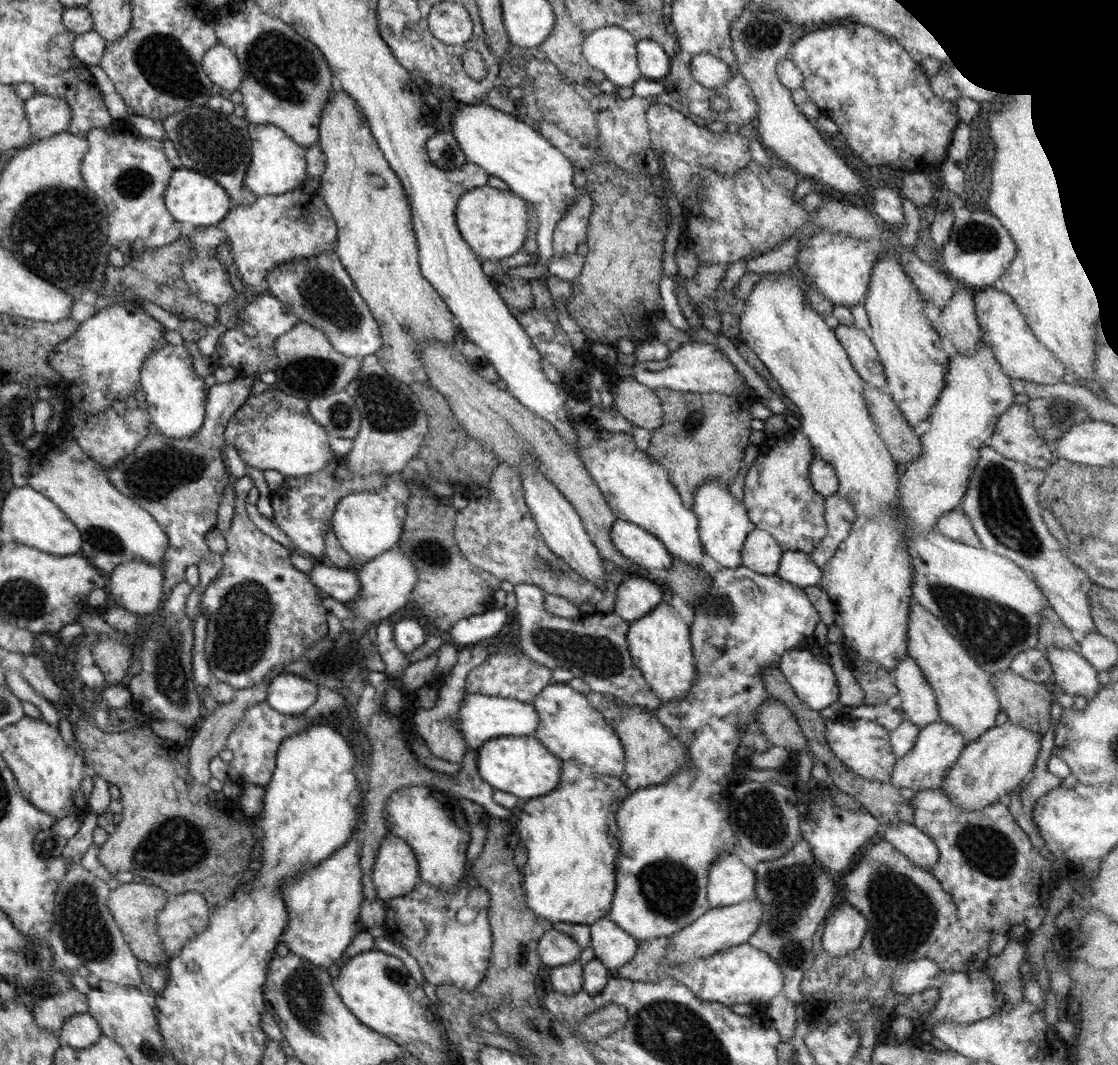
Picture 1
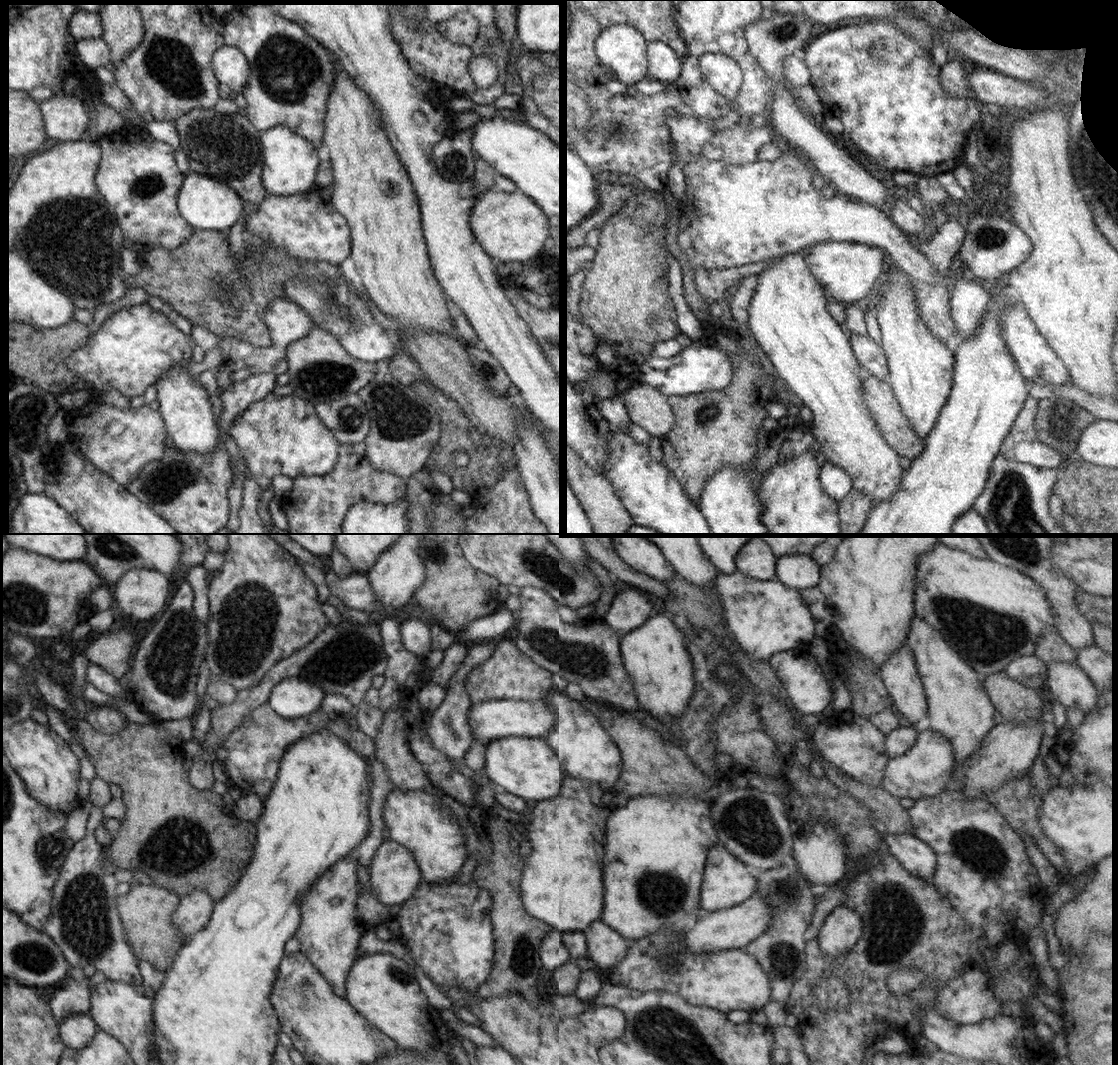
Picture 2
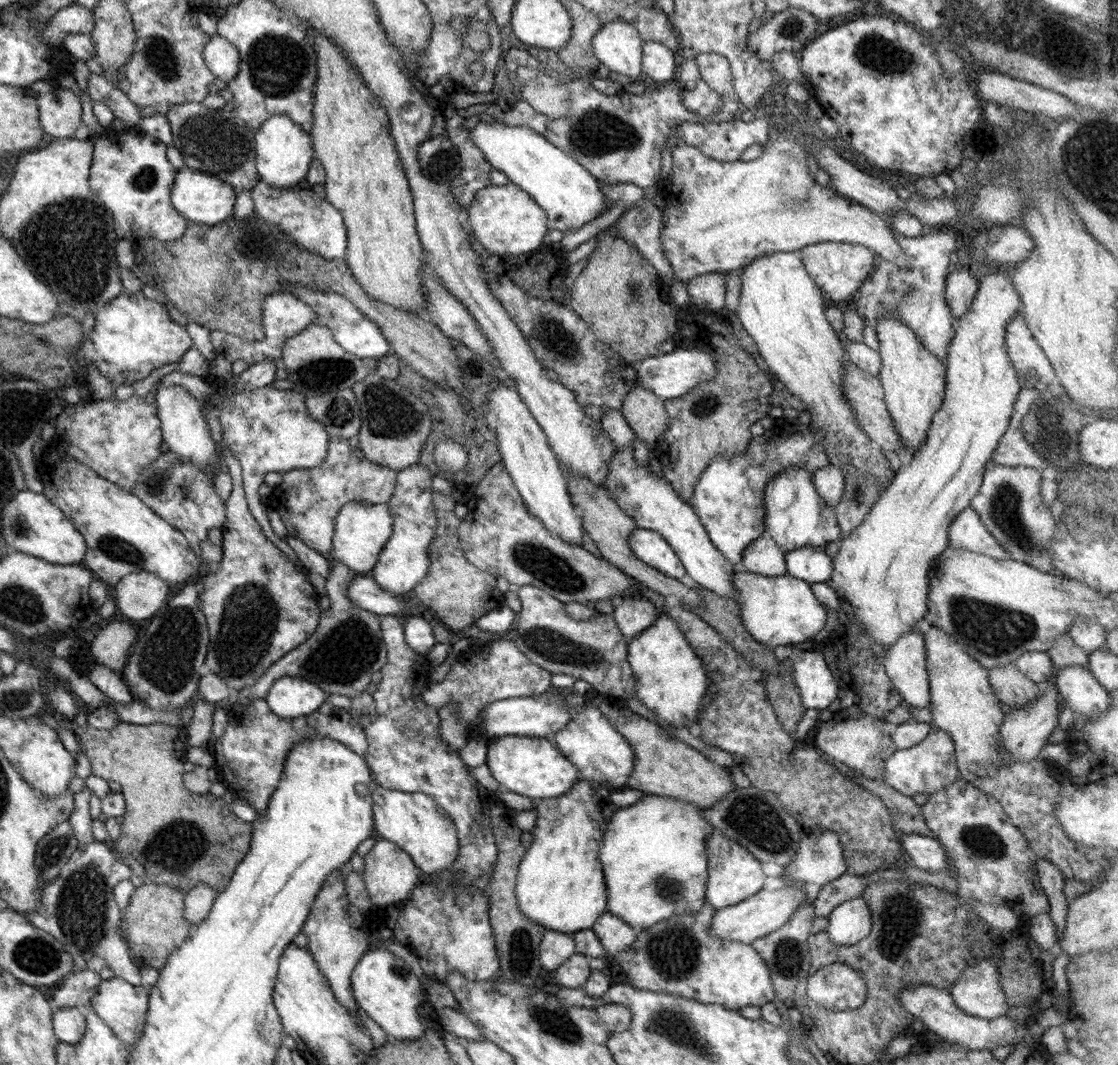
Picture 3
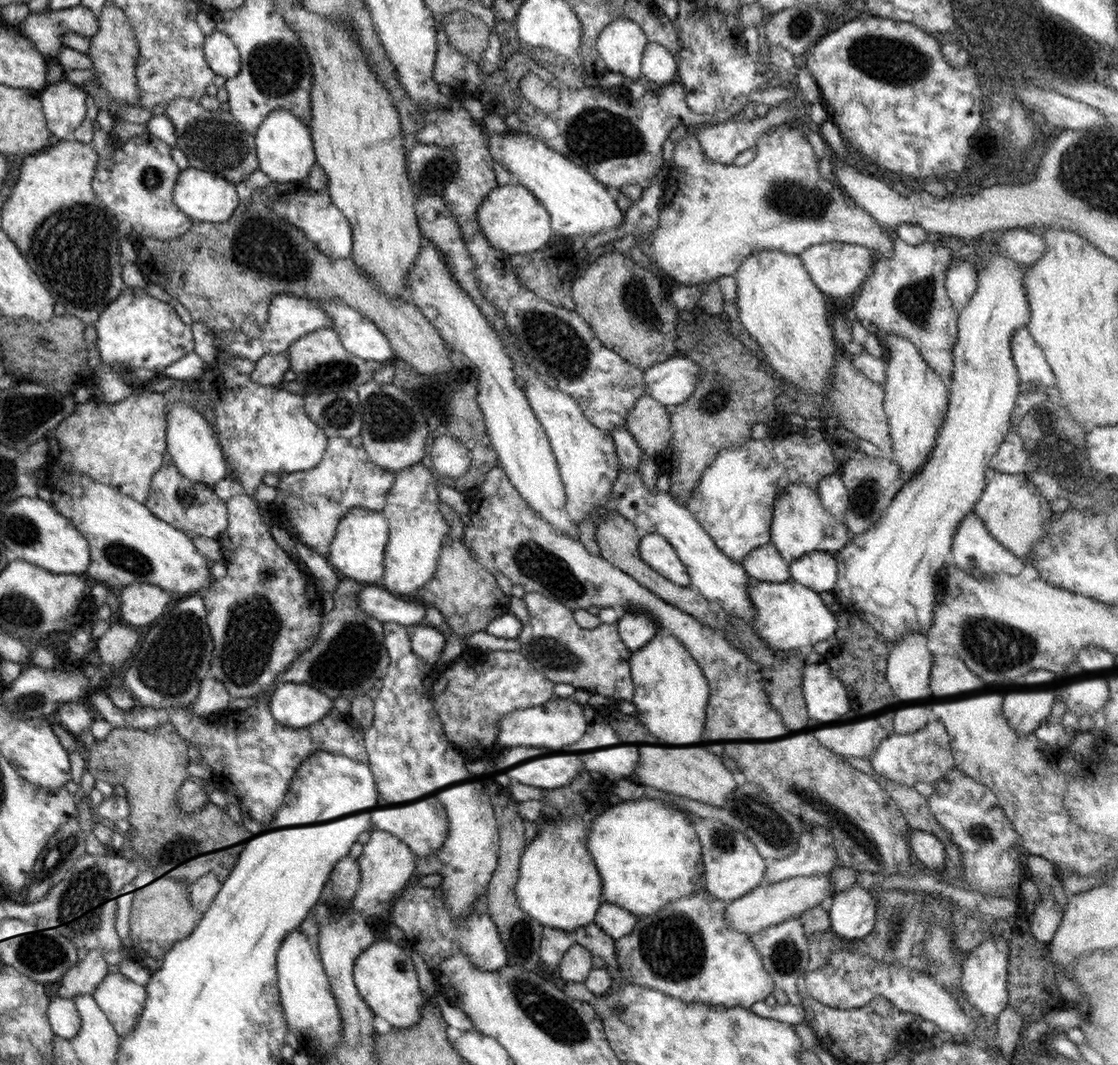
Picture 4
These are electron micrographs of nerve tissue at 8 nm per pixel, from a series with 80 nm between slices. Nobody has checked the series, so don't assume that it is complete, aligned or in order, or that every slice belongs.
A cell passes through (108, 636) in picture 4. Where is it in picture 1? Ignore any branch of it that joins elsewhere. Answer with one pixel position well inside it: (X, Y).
(112, 657)

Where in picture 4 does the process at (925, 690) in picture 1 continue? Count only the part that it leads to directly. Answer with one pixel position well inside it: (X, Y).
(909, 667)

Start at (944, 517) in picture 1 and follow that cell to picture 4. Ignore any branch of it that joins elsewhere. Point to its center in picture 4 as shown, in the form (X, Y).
(973, 549)

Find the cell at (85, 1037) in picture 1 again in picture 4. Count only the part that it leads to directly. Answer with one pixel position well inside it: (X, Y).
(64, 1017)

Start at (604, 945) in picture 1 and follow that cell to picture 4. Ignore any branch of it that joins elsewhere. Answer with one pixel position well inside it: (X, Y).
(617, 923)

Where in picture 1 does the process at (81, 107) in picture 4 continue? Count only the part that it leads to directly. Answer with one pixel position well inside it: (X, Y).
(48, 116)

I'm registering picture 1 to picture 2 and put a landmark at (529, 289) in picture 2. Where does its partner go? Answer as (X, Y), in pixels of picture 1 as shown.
(520, 284)

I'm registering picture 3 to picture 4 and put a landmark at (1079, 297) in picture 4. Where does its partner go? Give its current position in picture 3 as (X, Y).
(1078, 294)

